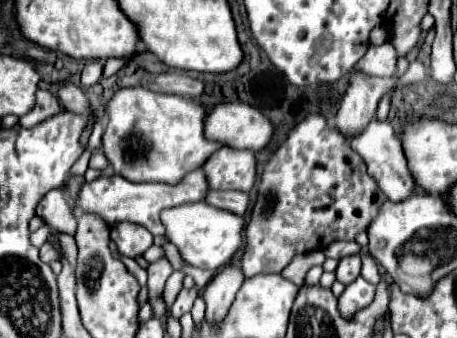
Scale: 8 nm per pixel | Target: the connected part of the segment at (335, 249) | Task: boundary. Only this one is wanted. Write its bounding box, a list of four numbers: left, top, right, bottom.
[325,242,361,260]

